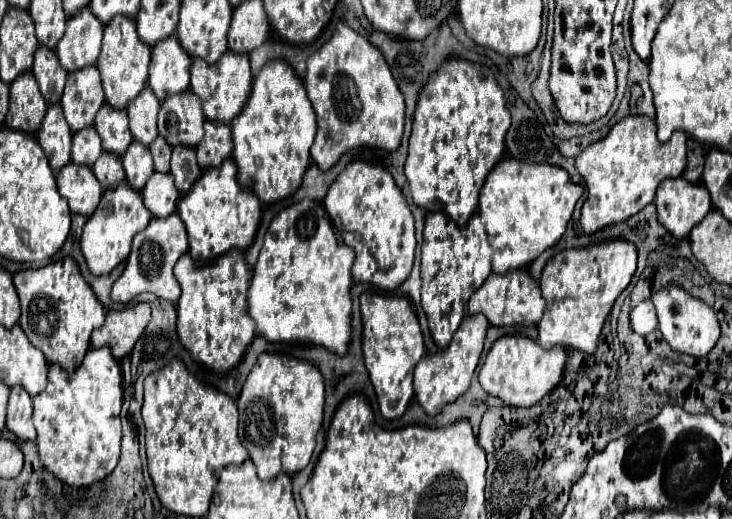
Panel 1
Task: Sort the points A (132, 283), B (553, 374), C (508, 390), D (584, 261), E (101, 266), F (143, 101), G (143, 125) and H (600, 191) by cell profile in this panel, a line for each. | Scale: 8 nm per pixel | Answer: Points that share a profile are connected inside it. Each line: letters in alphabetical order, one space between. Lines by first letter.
A
B C
D
E
F G
H

